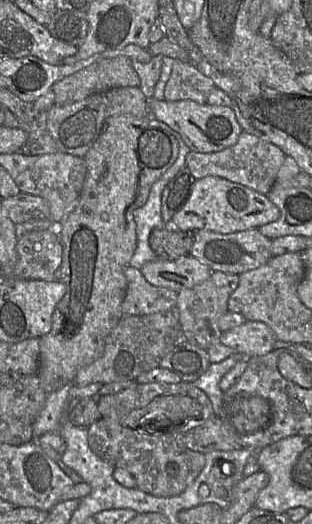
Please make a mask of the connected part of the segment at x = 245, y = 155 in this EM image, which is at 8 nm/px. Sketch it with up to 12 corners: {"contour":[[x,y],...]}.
{"contour":[[243,131],[234,145],[190,151],[196,180],[218,176],[267,195],[285,157]]}

